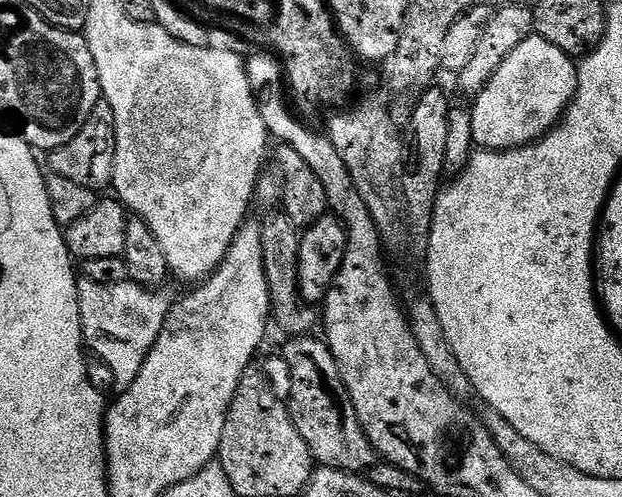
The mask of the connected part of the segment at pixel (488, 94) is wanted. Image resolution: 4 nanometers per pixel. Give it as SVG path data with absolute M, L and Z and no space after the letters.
M534 35L519 43L472 102L474 146L500 151L522 149L541 140L557 126L573 102L577 90L577 66L578 62L570 54L559 51L555 43L547 43L542 37Z

